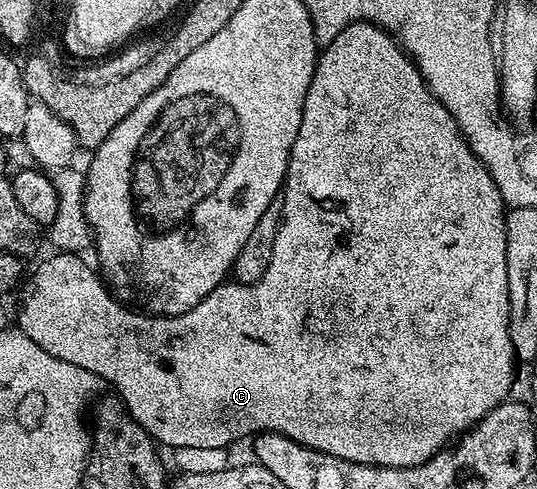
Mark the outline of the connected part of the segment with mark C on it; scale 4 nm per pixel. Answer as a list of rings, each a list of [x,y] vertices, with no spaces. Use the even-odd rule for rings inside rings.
[[[355,21],[349,27],[345,27],[328,45],[322,46],[319,54],[319,60],[315,62],[313,79],[309,83],[309,91],[305,95],[303,104],[303,122],[297,131],[297,139],[291,148],[291,157],[287,161],[287,179],[281,186],[281,196],[283,199],[283,222],[279,224],[277,231],[277,243],[273,243],[273,260],[269,263],[265,275],[252,285],[241,285],[238,283],[224,283],[217,286],[193,311],[185,311],[176,317],[165,317],[162,315],[152,315],[150,312],[134,313],[131,309],[126,309],[115,296],[112,290],[105,284],[102,276],[94,268],[90,269],[82,261],[78,252],[55,251],[52,257],[47,257],[35,270],[26,278],[22,286],[23,298],[19,301],[19,322],[17,328],[20,333],[24,333],[41,351],[49,351],[53,359],[65,359],[65,363],[77,363],[77,367],[85,367],[85,371],[93,371],[100,382],[115,385],[114,392],[120,401],[126,405],[131,417],[140,425],[144,431],[151,436],[151,440],[160,446],[168,445],[171,449],[223,449],[226,445],[231,445],[234,441],[239,441],[242,437],[250,438],[252,435],[261,433],[283,433],[289,439],[309,447],[313,451],[328,453],[334,457],[340,457],[346,461],[352,461],[358,465],[388,465],[389,467],[413,467],[428,461],[434,453],[441,449],[448,448],[449,443],[454,442],[456,438],[467,432],[472,425],[477,424],[482,417],[493,407],[497,407],[503,401],[508,400],[511,384],[515,381],[515,361],[517,354],[513,347],[511,338],[511,304],[509,303],[509,275],[507,274],[507,260],[505,251],[507,250],[507,213],[501,197],[501,191],[497,191],[497,183],[493,183],[493,175],[473,155],[471,145],[463,137],[463,132],[457,127],[455,117],[445,111],[445,107],[436,99],[432,93],[427,90],[423,83],[423,77],[419,74],[419,69],[414,61],[408,57],[407,52],[399,46],[391,34],[385,32],[380,25],[371,25],[367,21]]]

